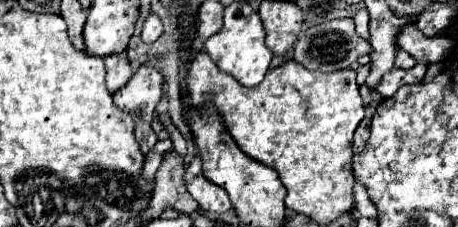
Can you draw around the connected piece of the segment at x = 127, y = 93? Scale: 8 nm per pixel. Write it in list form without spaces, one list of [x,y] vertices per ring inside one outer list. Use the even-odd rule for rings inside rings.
[[[141,65],[133,73],[133,77],[113,95],[115,105],[121,107],[125,113],[133,115],[135,137],[139,141],[139,147],[143,145],[141,151],[151,151],[157,143],[151,121],[155,115],[155,107],[161,99],[161,85],[163,75],[149,65]]]

